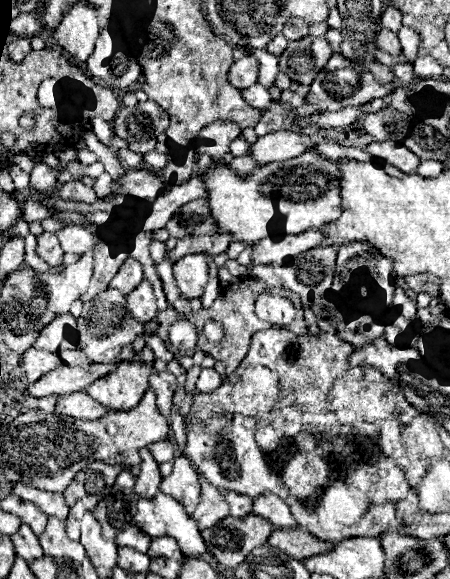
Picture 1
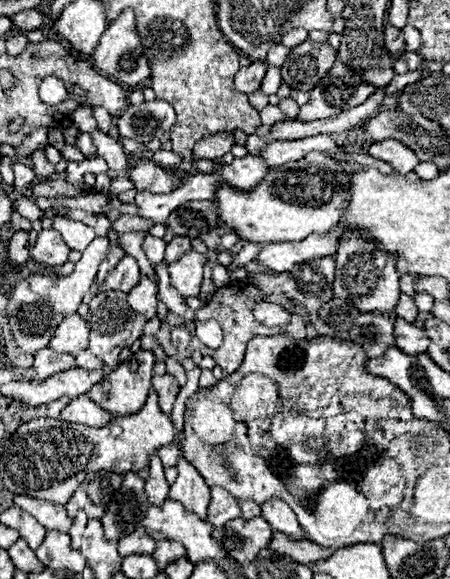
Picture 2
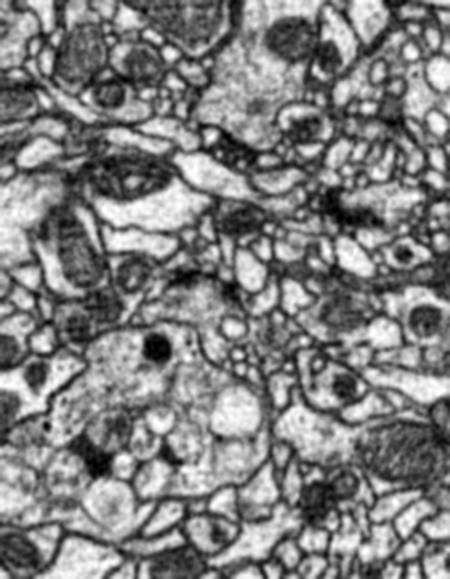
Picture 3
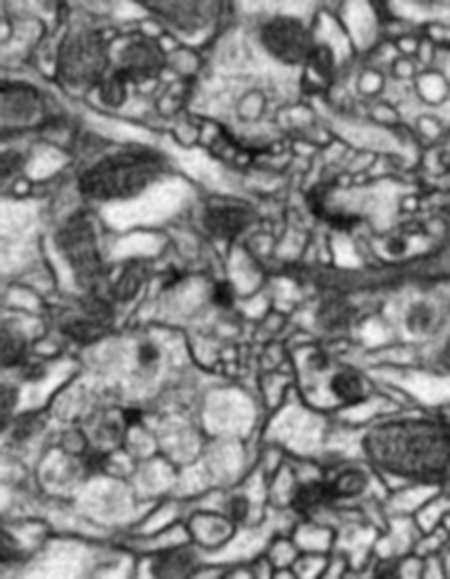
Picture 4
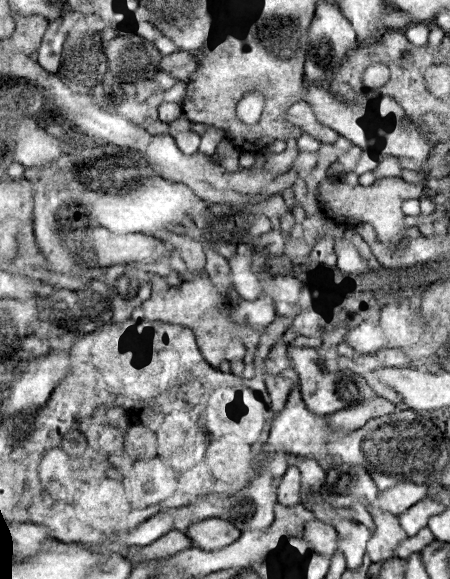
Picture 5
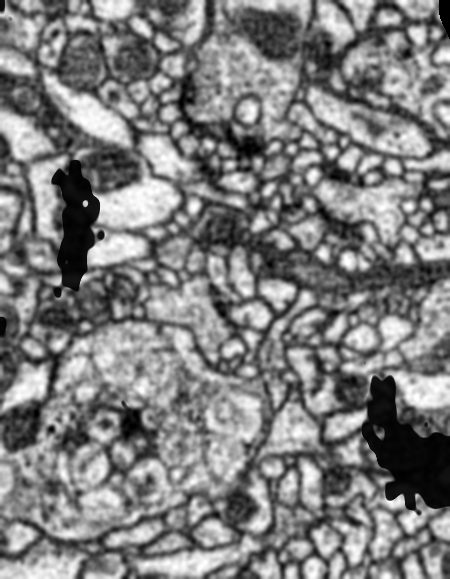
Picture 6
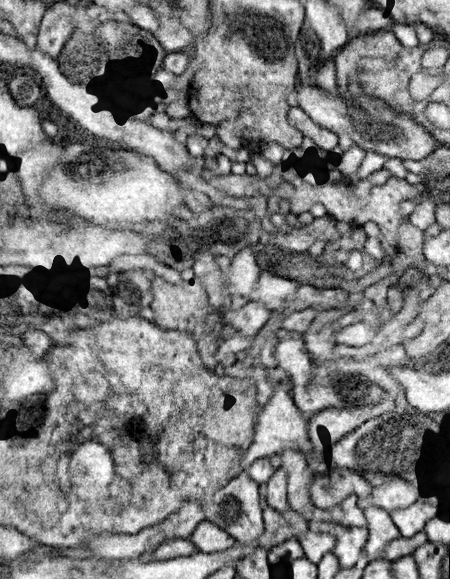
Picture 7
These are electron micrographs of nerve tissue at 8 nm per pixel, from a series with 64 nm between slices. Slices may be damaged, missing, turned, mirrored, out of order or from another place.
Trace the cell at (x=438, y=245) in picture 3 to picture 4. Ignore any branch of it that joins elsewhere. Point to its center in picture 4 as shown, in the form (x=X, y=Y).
(x=437, y=226)

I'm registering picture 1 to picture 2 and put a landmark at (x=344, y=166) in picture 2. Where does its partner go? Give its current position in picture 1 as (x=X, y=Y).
(x=348, y=162)

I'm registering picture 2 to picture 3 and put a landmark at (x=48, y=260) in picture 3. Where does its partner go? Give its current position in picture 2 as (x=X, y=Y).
(x=391, y=263)

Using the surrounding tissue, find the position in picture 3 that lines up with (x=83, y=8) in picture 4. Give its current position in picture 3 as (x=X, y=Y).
(x=81, y=11)

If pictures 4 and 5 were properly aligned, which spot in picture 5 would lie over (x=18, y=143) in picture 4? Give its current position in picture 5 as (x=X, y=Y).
(x=16, y=131)

